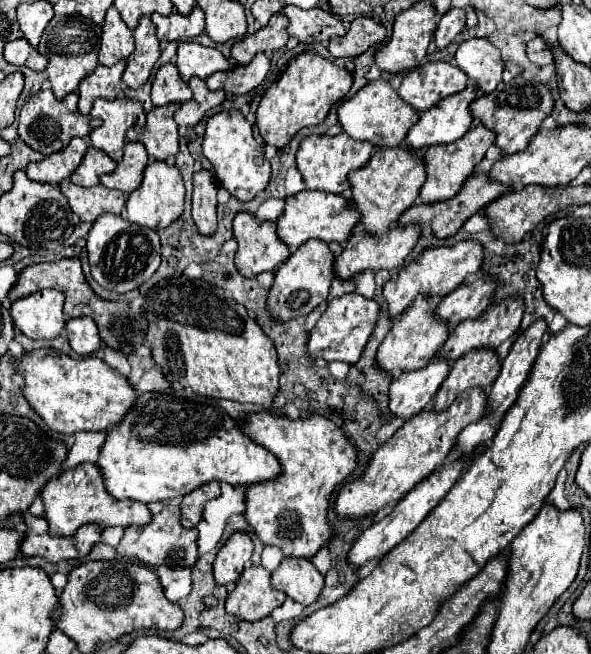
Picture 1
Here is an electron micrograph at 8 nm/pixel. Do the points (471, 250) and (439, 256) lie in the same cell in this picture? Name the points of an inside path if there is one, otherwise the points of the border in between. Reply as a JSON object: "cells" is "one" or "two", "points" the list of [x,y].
{"cells":"one","points":[[470,249]]}

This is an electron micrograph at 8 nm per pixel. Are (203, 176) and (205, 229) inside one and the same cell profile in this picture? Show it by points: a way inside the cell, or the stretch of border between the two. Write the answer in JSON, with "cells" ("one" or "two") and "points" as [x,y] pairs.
{"cells":"one","points":[[211,223]]}

